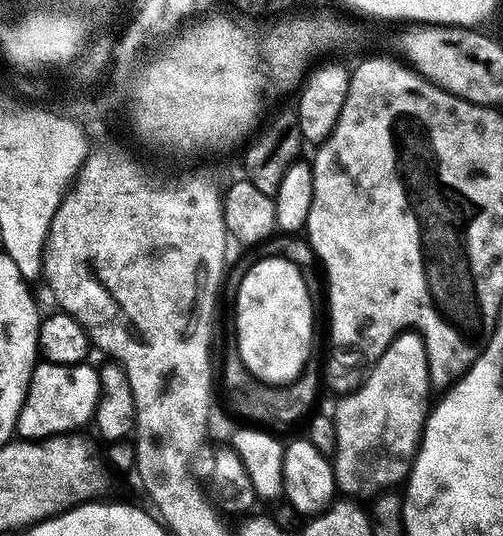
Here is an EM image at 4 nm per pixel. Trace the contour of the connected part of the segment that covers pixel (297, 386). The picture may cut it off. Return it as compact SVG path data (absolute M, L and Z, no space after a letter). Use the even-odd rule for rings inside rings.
M228 346L224 352L224 365L219 365L218 380L224 383L224 392L228 395L228 404L240 416L245 416L245 421L251 422L256 426L272 426L268 424L296 424L300 419L307 417L313 411L312 403L316 400L316 391L320 388L320 364L319 359L313 358L306 362L304 373L296 380L288 384L262 384L256 377L252 376L247 370L244 363L240 360L240 353L235 347Z

